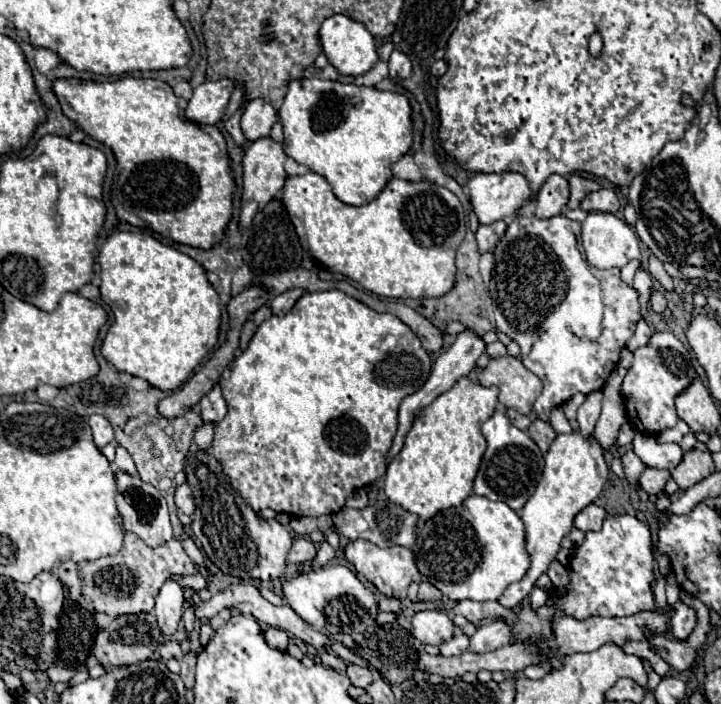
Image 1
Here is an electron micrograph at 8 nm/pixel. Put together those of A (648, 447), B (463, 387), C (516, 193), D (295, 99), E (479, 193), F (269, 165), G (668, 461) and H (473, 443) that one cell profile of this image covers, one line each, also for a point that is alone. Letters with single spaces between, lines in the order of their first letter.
A G
B H
C E
D
F

